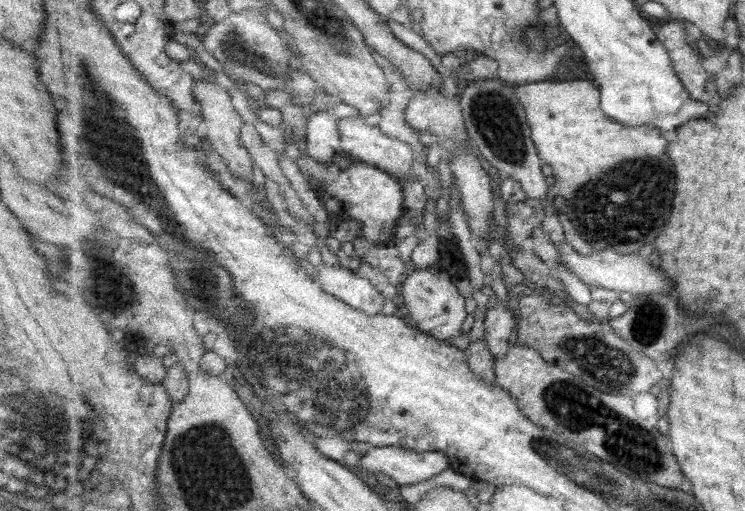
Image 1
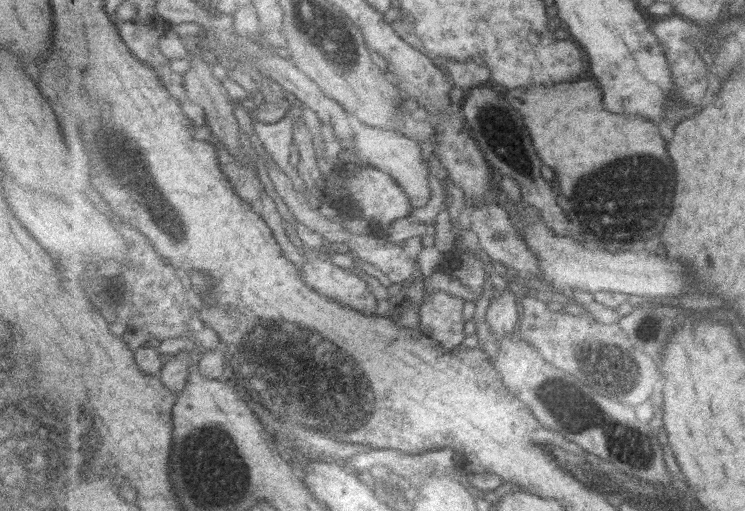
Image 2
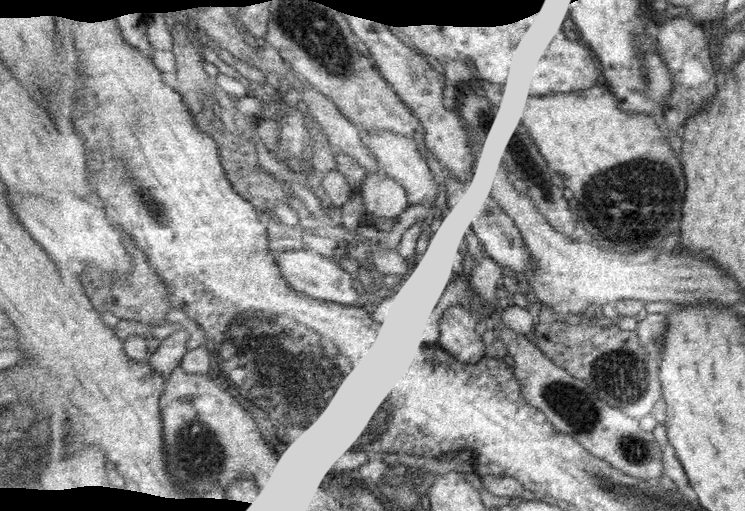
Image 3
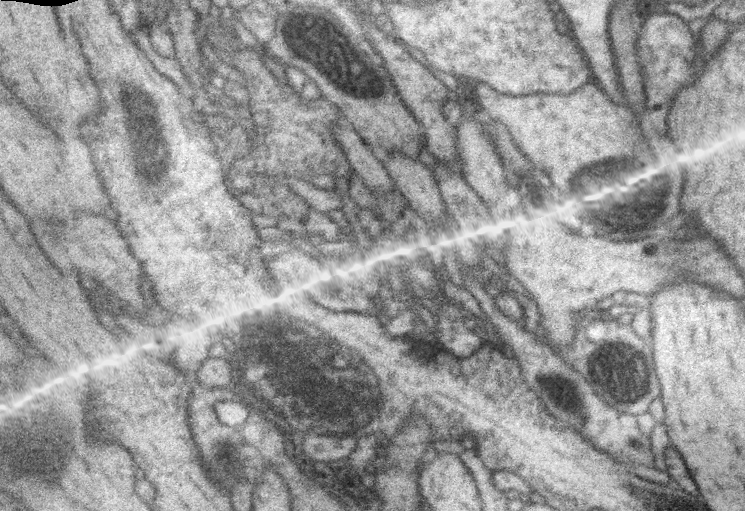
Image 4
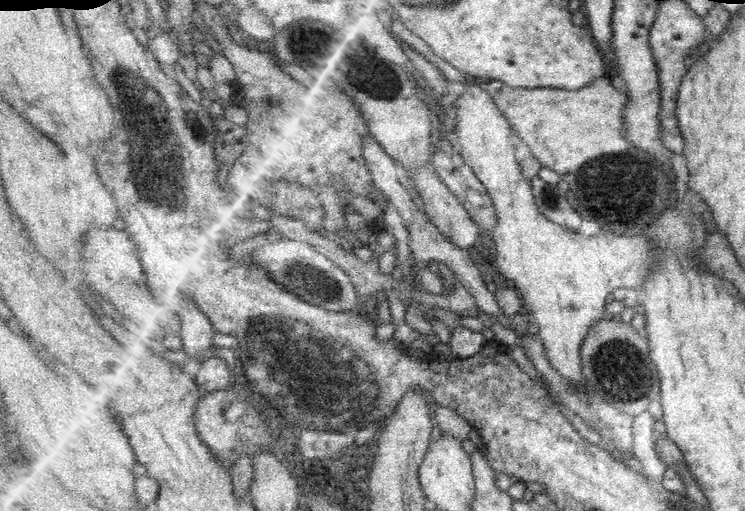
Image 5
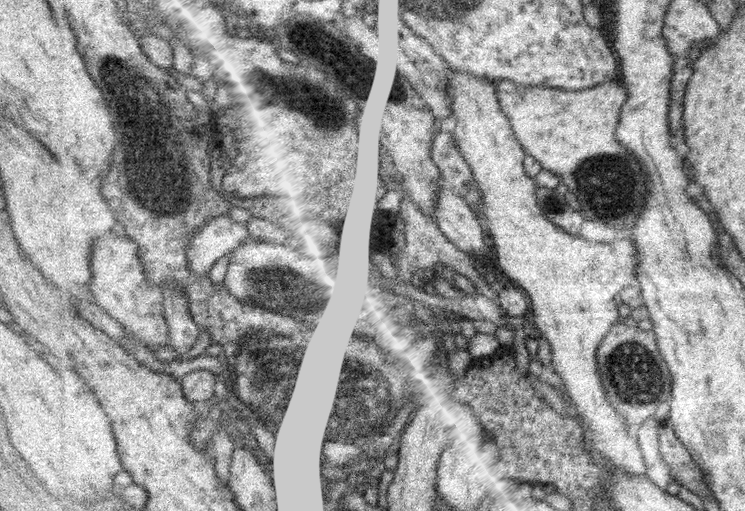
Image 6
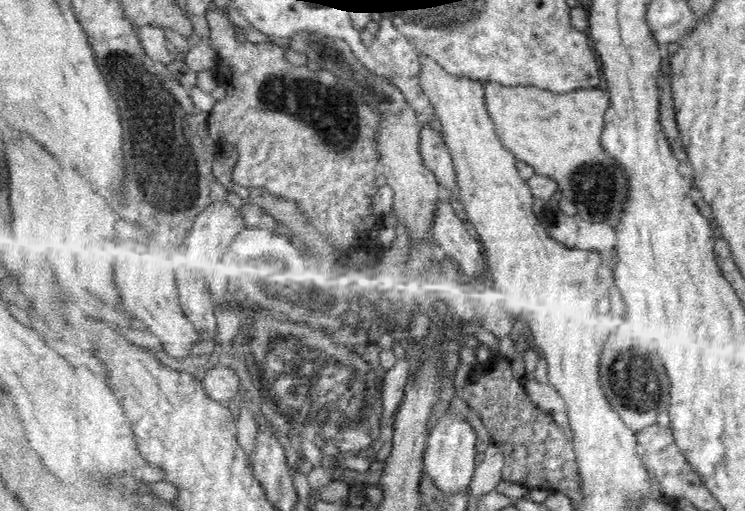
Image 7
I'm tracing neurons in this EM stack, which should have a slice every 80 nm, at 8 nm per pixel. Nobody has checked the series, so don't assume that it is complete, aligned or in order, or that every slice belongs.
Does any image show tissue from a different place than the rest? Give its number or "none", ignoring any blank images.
none

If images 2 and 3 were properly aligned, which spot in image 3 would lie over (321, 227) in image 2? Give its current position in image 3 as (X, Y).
(317, 224)

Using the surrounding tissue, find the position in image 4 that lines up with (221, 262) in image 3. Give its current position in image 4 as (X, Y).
(223, 268)

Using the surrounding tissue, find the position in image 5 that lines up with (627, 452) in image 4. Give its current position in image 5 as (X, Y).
(626, 449)

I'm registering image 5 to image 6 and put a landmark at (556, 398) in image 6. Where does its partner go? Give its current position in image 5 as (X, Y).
(549, 397)

